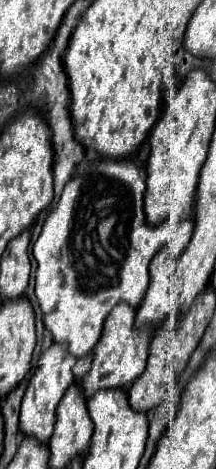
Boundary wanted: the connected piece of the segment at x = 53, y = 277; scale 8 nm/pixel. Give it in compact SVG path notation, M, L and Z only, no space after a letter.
M97 159L79 165L71 181L65 185L59 203L49 213L39 239L33 245L33 257L37 261L35 293L41 303L45 327L51 331L53 341L67 343L69 353L77 359L93 351L101 337L101 329L107 315L119 301L127 301L131 307L139 307L149 285L149 263L153 255L163 246L172 245L174 254L178 257L191 239L193 219L173 225L167 234L163 223L156 226L147 223L143 211L145 181L145 165L139 165L133 159Z

